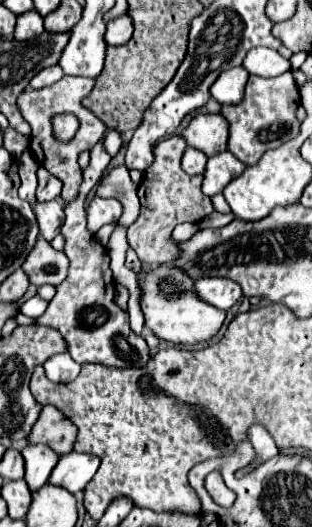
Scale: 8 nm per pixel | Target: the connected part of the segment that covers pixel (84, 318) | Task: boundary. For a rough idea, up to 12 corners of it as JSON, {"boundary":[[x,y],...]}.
{"boundary":[[91,149],[65,205],[71,259],[47,311],[77,363],[145,367],[149,345],[115,305],[109,255],[87,231],[85,197],[111,155]]}

